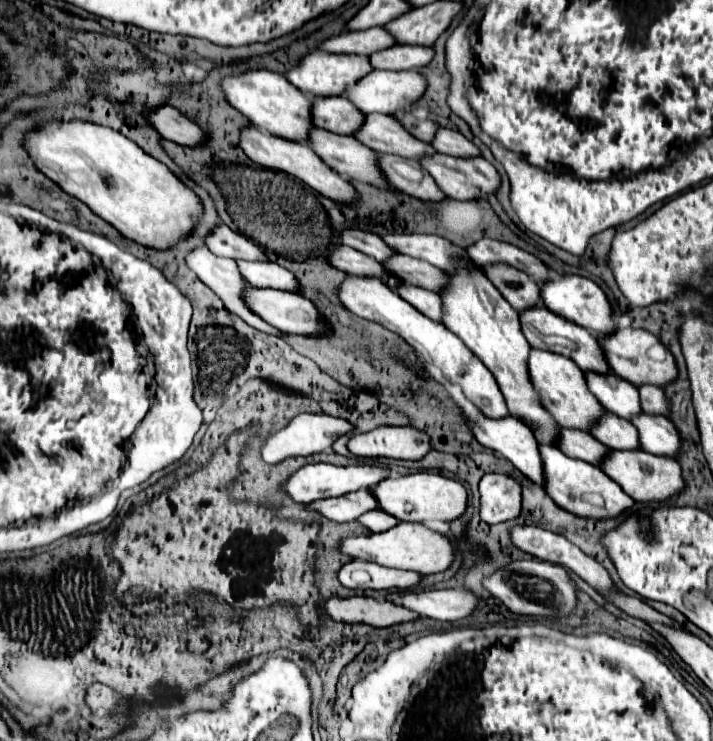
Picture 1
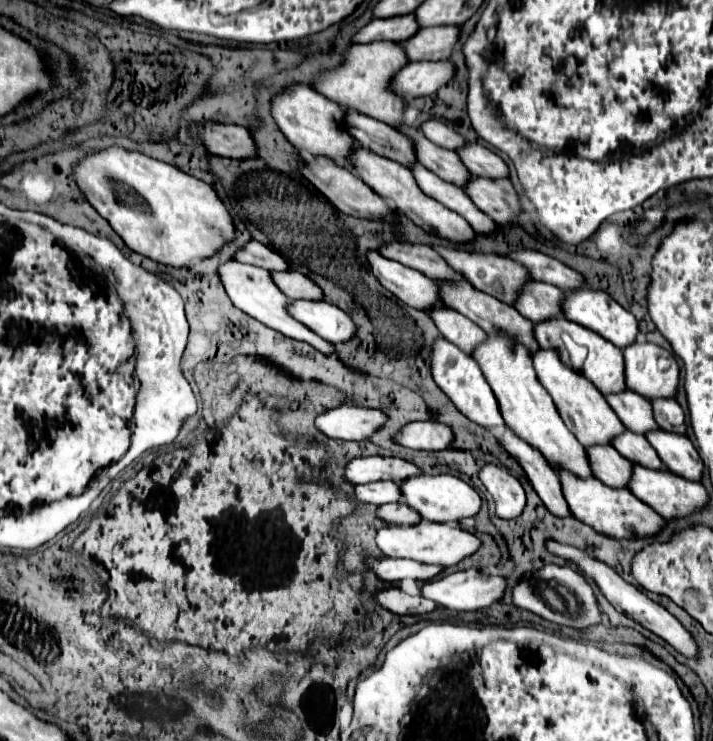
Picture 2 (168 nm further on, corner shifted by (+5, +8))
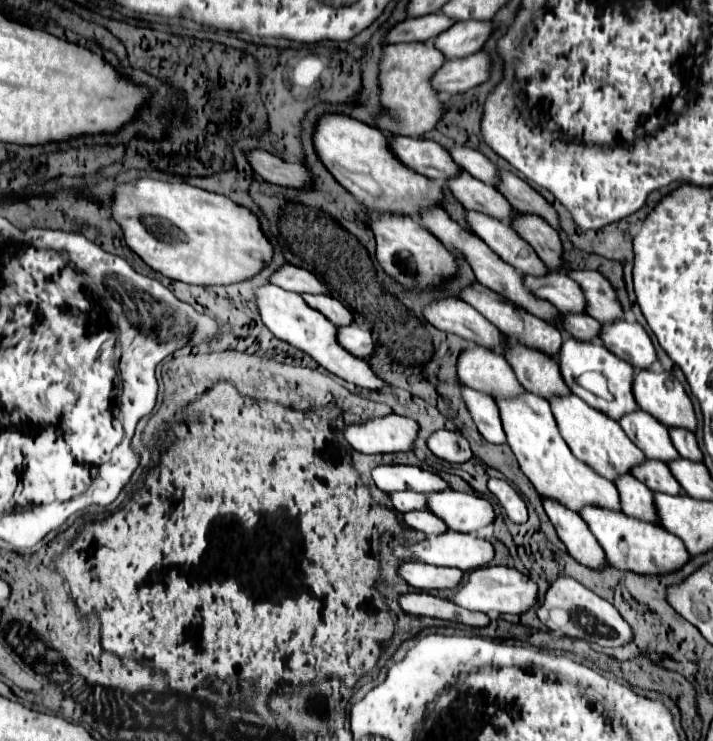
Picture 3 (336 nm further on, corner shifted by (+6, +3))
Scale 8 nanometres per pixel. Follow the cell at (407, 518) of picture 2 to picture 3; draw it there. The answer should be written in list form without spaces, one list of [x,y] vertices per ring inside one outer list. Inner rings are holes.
[[[426,509],[424,511],[408,511],[408,513],[404,513],[404,523],[410,529],[422,531],[426,535],[436,535],[436,533],[448,531],[446,525],[442,521],[438,521],[438,517],[432,517],[432,513],[428,513]]]

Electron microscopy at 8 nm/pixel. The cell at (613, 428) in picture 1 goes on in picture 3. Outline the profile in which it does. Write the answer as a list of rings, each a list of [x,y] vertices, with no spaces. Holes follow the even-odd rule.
[[[646,459],[644,463],[632,467],[632,475],[642,481],[648,489],[662,489],[664,493],[680,493],[680,483],[668,473],[668,465],[662,461]]]

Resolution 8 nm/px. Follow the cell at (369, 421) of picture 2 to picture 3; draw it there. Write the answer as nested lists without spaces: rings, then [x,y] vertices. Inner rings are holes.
[[[384,415],[344,427],[344,439],[360,453],[410,451],[418,433],[416,421],[402,415]]]

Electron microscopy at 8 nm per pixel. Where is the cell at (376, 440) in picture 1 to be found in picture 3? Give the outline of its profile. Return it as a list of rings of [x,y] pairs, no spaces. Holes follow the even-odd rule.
[[[446,429],[434,431],[426,439],[426,443],[436,457],[446,459],[450,463],[464,463],[472,457],[472,449],[468,441],[458,431],[446,431]]]

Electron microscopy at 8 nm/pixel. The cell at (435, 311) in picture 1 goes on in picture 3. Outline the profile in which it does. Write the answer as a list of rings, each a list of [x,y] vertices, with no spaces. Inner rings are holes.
[[[470,343],[470,347],[462,349],[456,369],[460,381],[488,395],[518,395],[524,391],[506,359],[478,343]]]

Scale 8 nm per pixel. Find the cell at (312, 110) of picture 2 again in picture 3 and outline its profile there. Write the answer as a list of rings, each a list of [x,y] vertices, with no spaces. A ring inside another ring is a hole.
[[[324,113],[316,121],[312,143],[322,165],[366,209],[416,217],[418,209],[438,205],[442,199],[440,189],[430,189],[430,179],[412,173],[412,169],[400,165],[400,161],[392,157],[390,149],[384,147],[386,137],[376,127],[370,127],[358,119],[342,113]]]

